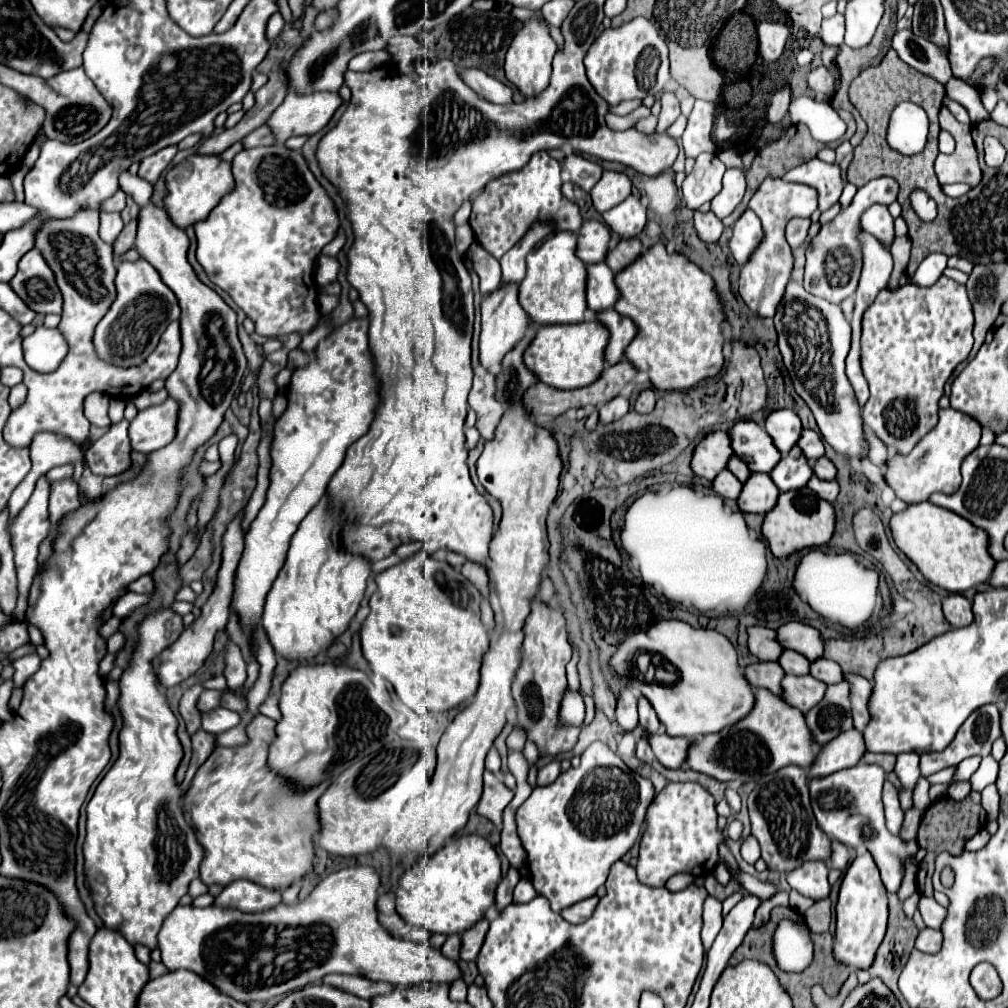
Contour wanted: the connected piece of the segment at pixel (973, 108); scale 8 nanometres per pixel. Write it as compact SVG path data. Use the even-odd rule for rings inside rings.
M953 77L947 83L947 95L949 95L949 99L961 103L969 111L973 123L983 121L983 119L989 117L989 113L981 107L981 99L979 99L979 89L977 87L971 87L971 85L963 83L961 79Z

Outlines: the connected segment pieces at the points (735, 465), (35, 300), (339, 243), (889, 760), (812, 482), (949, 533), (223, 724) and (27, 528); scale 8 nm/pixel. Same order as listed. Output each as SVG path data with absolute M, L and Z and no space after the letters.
M735 455L729 459L727 469L729 469L729 471L731 471L731 473L733 473L733 475L735 475L735 477L741 481L741 483L745 483L745 481L749 479L749 473L751 473L751 471L745 467L745 463L743 463L741 459L737 459Z
M37 249L21 257L19 271L9 285L35 313L61 313L61 291L53 279L53 271L49 271L49 265Z
M339 228L336 237L323 248L322 253L328 256L337 255L346 243L346 237L341 228Z
M867 753L867 755L865 755L865 763L877 763L877 765L881 765L887 773L891 773L891 771L893 771L893 767L895 767L895 755Z
M811 477L811 479L807 481L807 487L809 487L811 491L815 491L821 499L829 501L829 503L833 503L833 499L837 497L837 491L839 491L837 481L823 481L823 479L817 479L817 477Z
M923 501L907 507L905 511L893 513L889 527L895 545L907 555L909 561L917 565L923 577L949 593L963 593L975 585L981 585L989 579L989 571L993 571L995 561L987 555L985 531L973 527L953 511Z
M217 707L217 709L201 715L201 727L207 733L215 733L215 735L223 733L225 729L231 729L231 727L239 725L239 721L241 721L239 713L225 709L225 707Z
M46 475L40 477L37 481L37 487L31 495L31 499L27 501L27 505L19 511L19 515L13 519L11 523L11 535L13 535L13 561L15 561L15 571L17 571L17 581L18 581L18 600L16 608L13 613L11 613L11 618L13 621L23 621L25 617L25 609L27 608L27 595L29 592L29 585L37 573L37 553L39 553L39 545L41 541L49 535L49 529L51 529L51 521L49 521L49 495L50 495L50 483Z

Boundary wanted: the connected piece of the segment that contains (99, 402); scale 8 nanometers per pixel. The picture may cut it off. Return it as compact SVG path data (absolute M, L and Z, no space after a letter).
M91 393L85 399L85 417L89 423L97 427L109 427L111 421L107 417L107 407L109 407L109 395L105 393Z

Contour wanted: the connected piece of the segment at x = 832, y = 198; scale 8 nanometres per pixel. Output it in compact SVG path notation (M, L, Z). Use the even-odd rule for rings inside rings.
M811 159L795 169L791 169L783 181L811 185L819 191L819 211L825 211L833 207L839 201L839 195L843 191L841 171L835 163L825 163L819 159Z

